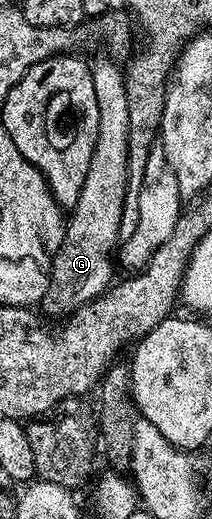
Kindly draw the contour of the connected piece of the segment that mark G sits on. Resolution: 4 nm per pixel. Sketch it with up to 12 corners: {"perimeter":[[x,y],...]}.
{"perimeter":[[91,63],[98,140],[44,293],[67,316],[113,285],[128,176],[125,71]]}

